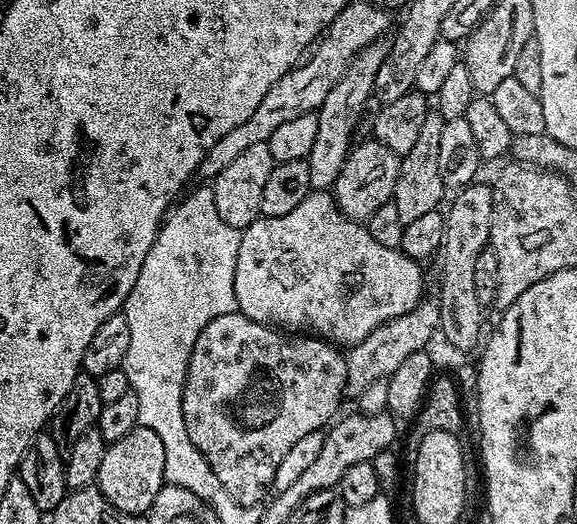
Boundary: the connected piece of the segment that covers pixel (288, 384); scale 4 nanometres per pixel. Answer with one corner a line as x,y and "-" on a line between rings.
236,310
213,318
197,334
183,391
185,428
232,498
238,504
259,506
268,499
267,492
272,491
274,474
285,454
305,434
332,423
343,392
347,391
347,358
336,345
310,334
284,334
253,322

